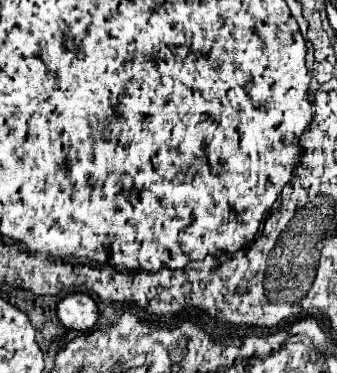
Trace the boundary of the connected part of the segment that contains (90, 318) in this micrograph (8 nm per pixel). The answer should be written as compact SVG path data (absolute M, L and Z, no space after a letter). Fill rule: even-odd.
M74 292L58 304L58 318L68 330L92 330L100 320L100 310L90 296Z

